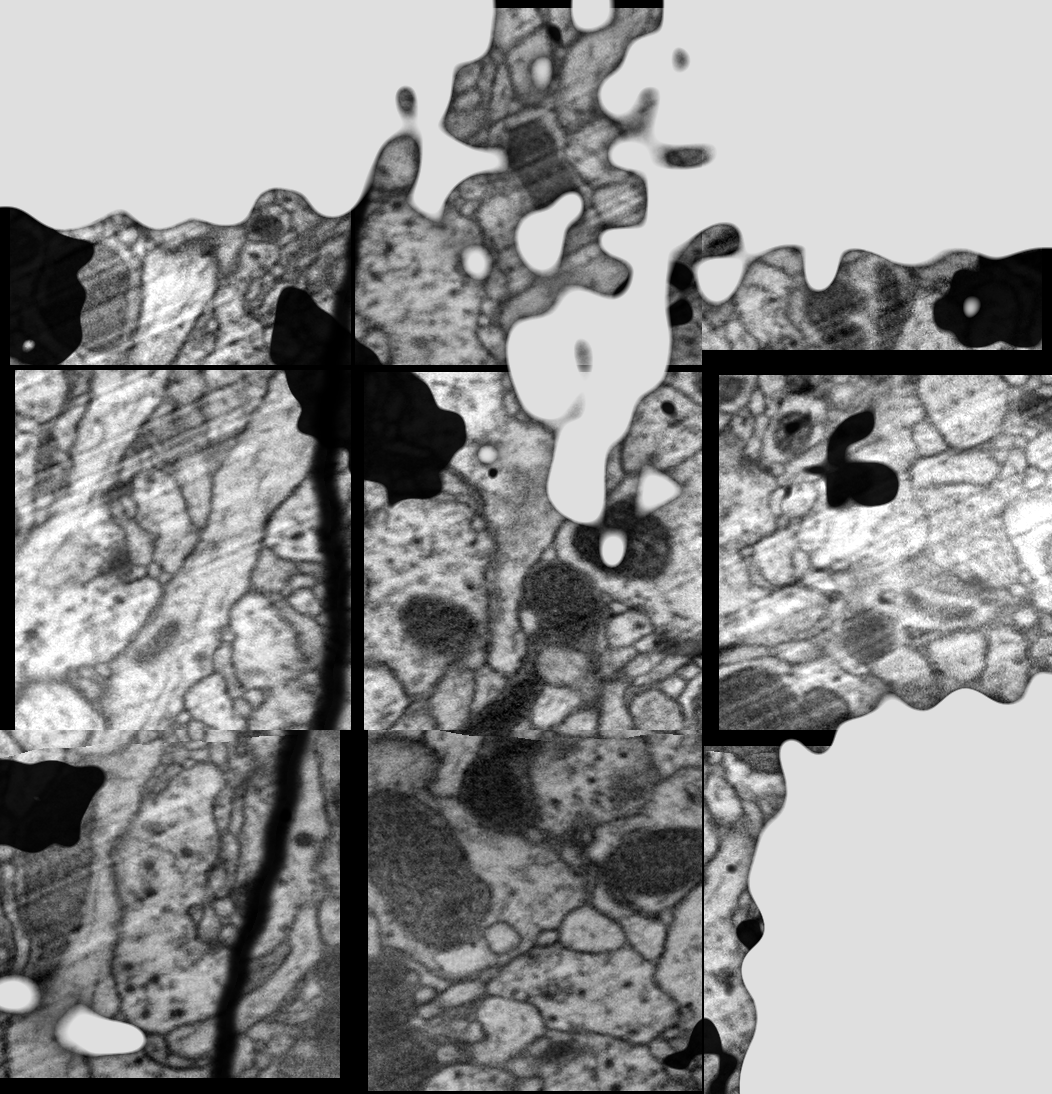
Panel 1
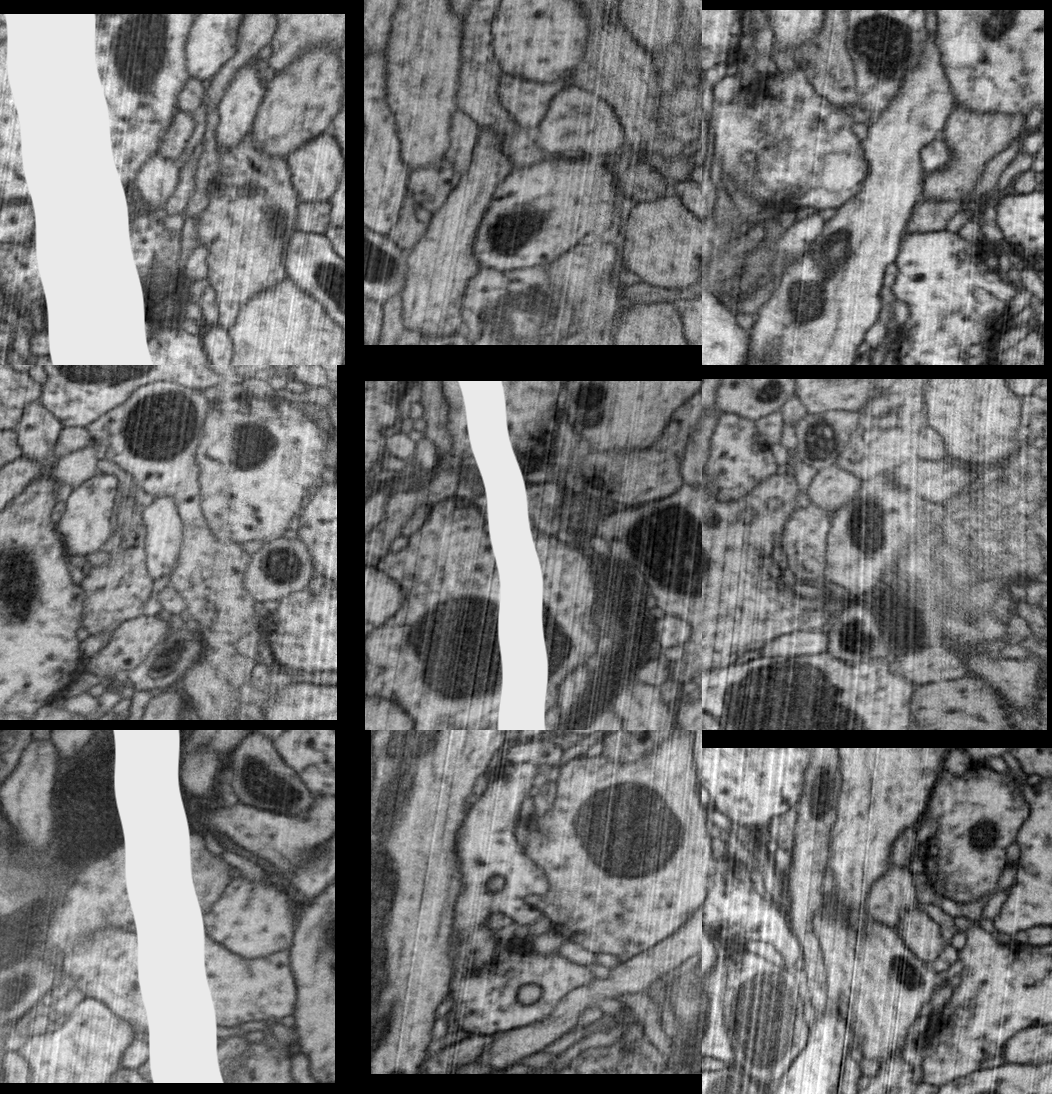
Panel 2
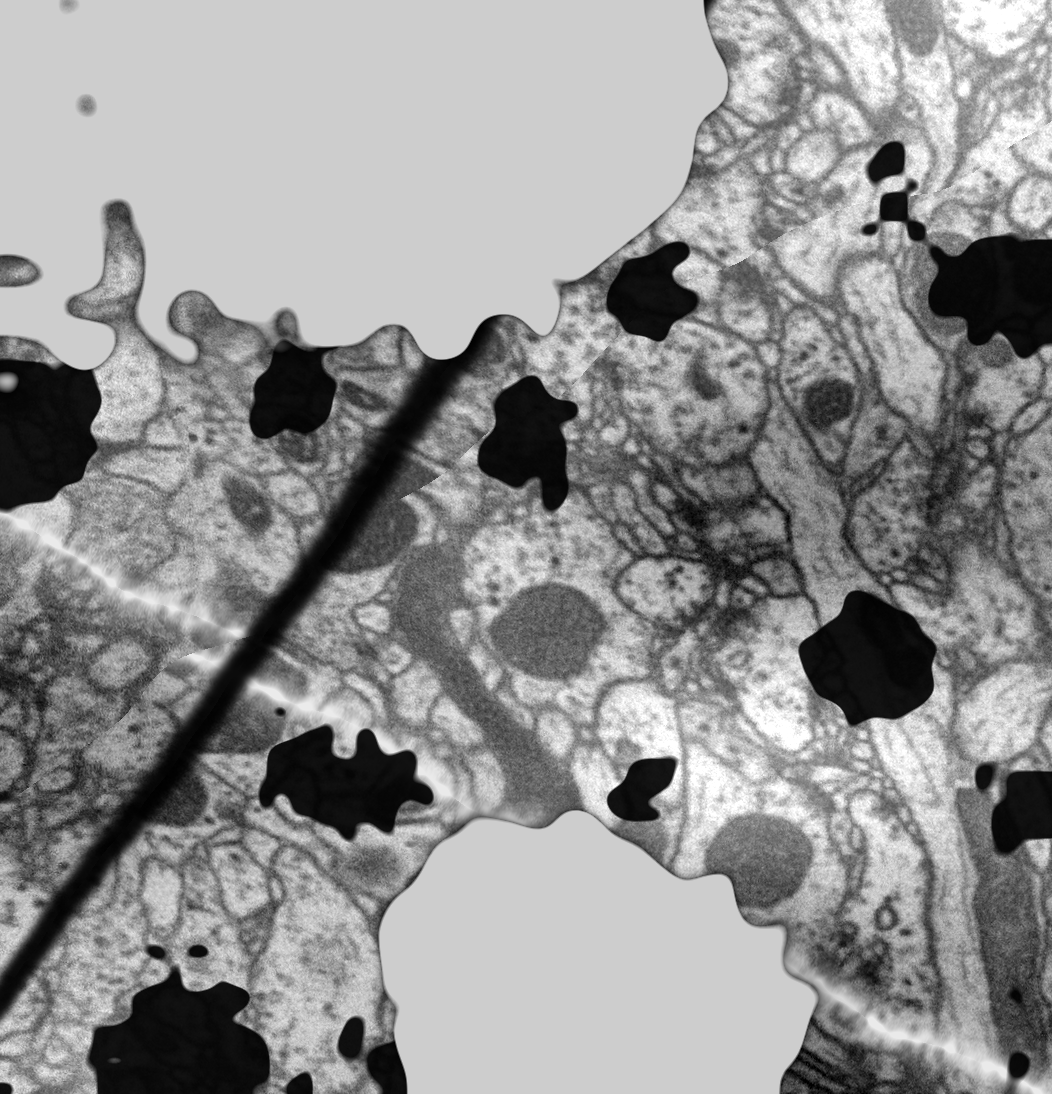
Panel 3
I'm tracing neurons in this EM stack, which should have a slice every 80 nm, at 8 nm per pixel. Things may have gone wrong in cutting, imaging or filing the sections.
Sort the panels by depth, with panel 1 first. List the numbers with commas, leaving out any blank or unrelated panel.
1, 3, 2

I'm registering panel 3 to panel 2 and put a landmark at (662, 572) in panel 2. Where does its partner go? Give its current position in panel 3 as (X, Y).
(378, 551)

